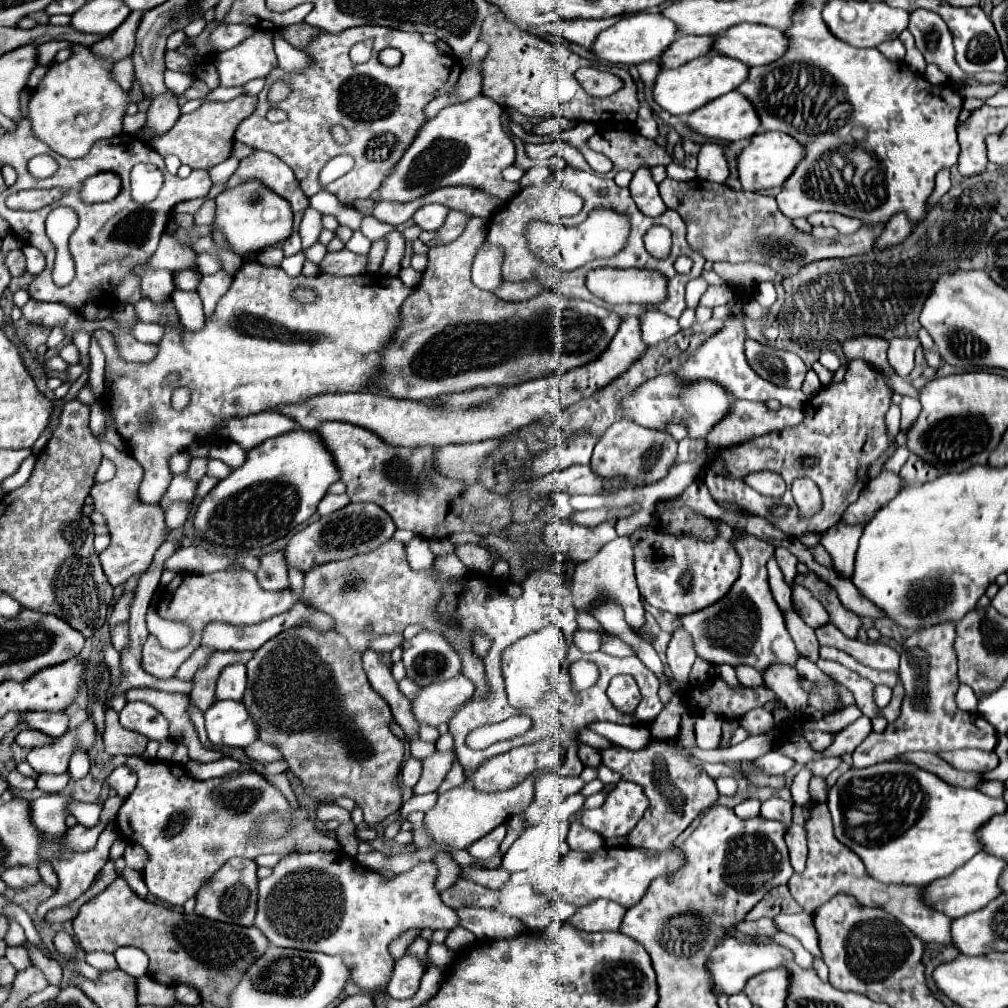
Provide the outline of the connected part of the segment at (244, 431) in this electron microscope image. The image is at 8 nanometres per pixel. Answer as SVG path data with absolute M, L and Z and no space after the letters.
M264 411L260 415L248 415L248 419L228 419L228 423L220 423L220 435L218 437L234 441L242 449L248 451L248 449L260 445L262 441L266 441L270 437L276 437L276 435L282 435L282 433L288 433L292 429L296 429L296 421L292 421L290 417L280 415L276 411Z

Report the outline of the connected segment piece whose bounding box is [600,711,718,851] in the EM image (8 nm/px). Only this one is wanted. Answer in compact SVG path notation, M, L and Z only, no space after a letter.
M686 711L680 721L680 733L674 739L662 741L650 737L650 745L640 751L630 751L620 745L600 749L602 765L618 773L624 781L640 785L650 801L648 811L628 835L632 847L644 847L650 851L672 849L672 841L700 815L700 811L712 807L718 801L714 779L706 771L700 771L692 765L694 755L690 753L690 749L696 747L694 721L694 713Z

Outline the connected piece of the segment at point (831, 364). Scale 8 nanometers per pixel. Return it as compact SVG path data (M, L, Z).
M826 351L826 353L820 355L820 363L822 363L824 367L828 367L830 371L836 371L836 369L840 367L840 357L838 357L834 351Z

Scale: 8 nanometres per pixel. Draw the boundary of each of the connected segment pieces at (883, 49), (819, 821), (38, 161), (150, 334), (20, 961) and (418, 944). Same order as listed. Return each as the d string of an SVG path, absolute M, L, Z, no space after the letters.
M900 39L880 43L880 45L878 45L878 51L880 51L884 57L888 57L890 61L902 61L902 59L904 59L904 53L906 53L904 45L900 43Z
M814 803L810 811L810 819L804 825L806 835L808 835L808 861L806 869L802 875L792 875L788 881L788 889L792 897L800 903L800 907L806 913L814 913L816 907L824 905L832 897L844 893L852 895L860 905L864 907L880 907L894 915L902 925L906 925L916 937L922 941L932 941L932 943L950 943L950 917L944 913L932 911L930 907L920 903L920 889L918 887L908 887L908 885L884 885L876 879L872 879L866 873L866 867L862 859L852 853L848 847L844 847L832 833L832 819L828 815L828 805L826 803Z
M38 155L28 163L30 174L36 179L52 176L58 168L57 162L49 155Z
M136 321L130 327L132 335L142 341L142 343L158 343L162 337L162 327L158 323L144 323L144 321Z
M8 947L6 949L6 959L14 965L16 971L24 971L30 965L30 957L24 947Z
M418 935L418 937L412 941L412 945L408 947L408 951L410 951L410 953L414 953L414 955L418 955L418 959L420 959L420 961L422 961L422 965L424 965L428 945L430 945L430 943L428 943L424 937L420 937L420 935Z

